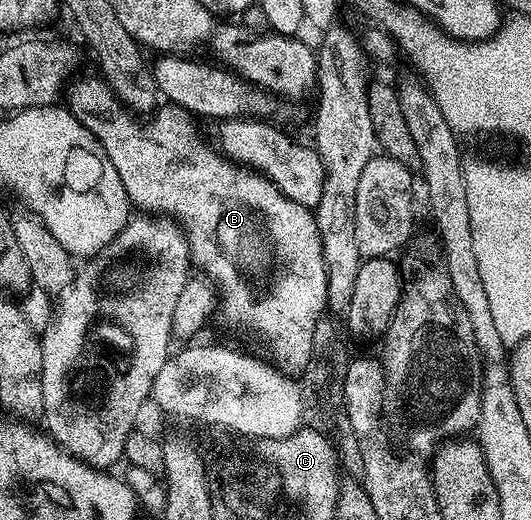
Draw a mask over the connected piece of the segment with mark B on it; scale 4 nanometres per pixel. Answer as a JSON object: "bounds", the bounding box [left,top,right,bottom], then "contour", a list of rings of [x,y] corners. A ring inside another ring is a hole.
{"bounds":[65,74,327,378],"contour":[[[95,74],[95,76],[86,76],[83,80],[77,80],[75,79],[69,85],[68,91],[65,93],[65,107],[69,108],[70,113],[91,132],[96,138],[96,142],[100,142],[100,146],[104,146],[104,154],[108,154],[108,162],[112,162],[112,166],[116,166],[116,174],[120,174],[120,182],[124,182],[124,190],[128,194],[131,205],[146,214],[165,214],[167,217],[176,218],[187,236],[187,241],[190,243],[190,259],[193,267],[195,269],[206,268],[205,275],[213,281],[215,288],[220,293],[220,312],[227,316],[227,322],[239,324],[242,328],[251,328],[254,332],[258,331],[270,343],[271,357],[269,356],[269,359],[273,361],[279,371],[293,378],[298,376],[297,372],[305,373],[310,367],[314,333],[320,327],[318,315],[327,311],[326,263],[324,262],[320,232],[314,221],[313,211],[292,202],[261,172],[241,167],[235,164],[234,161],[226,159],[221,152],[211,147],[207,141],[206,145],[198,137],[198,128],[194,125],[197,124],[195,117],[191,116],[188,110],[184,110],[178,104],[163,103],[160,111],[151,115],[147,119],[151,120],[145,124],[142,121],[145,119],[139,118],[135,113],[131,112],[119,100],[118,95],[110,89],[110,85],[106,83],[101,75]]]}

